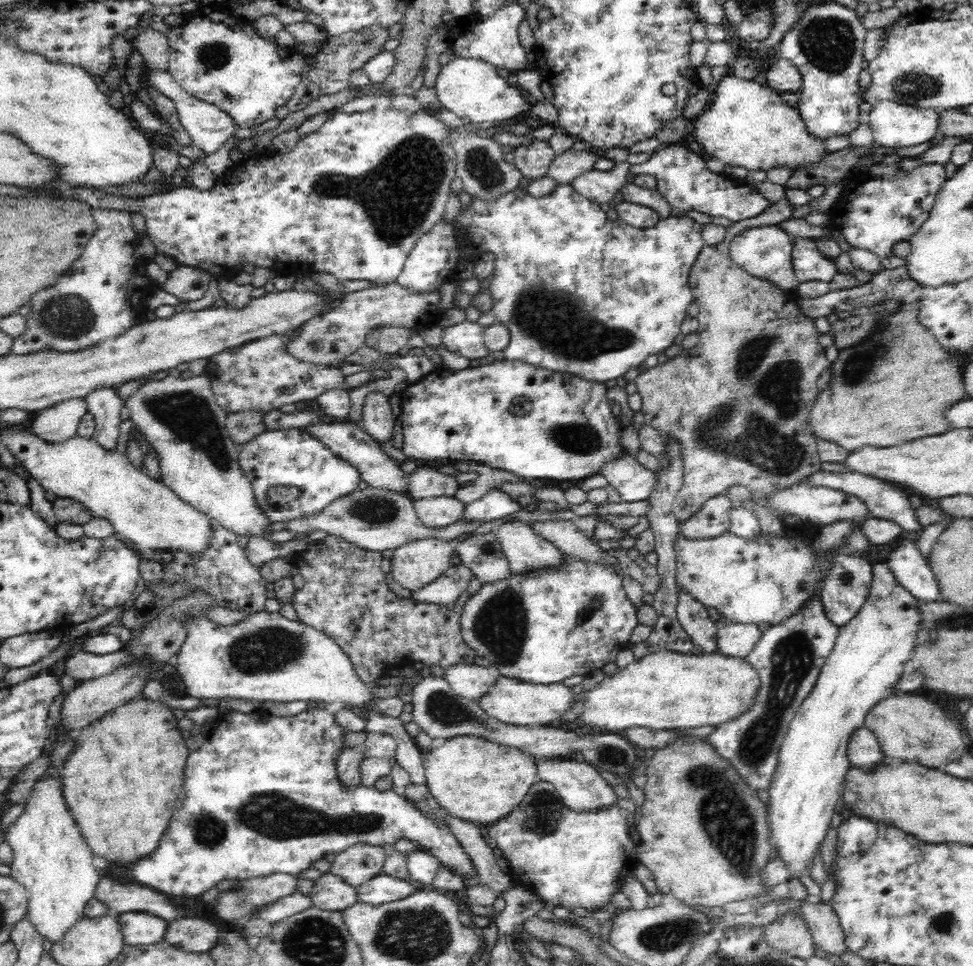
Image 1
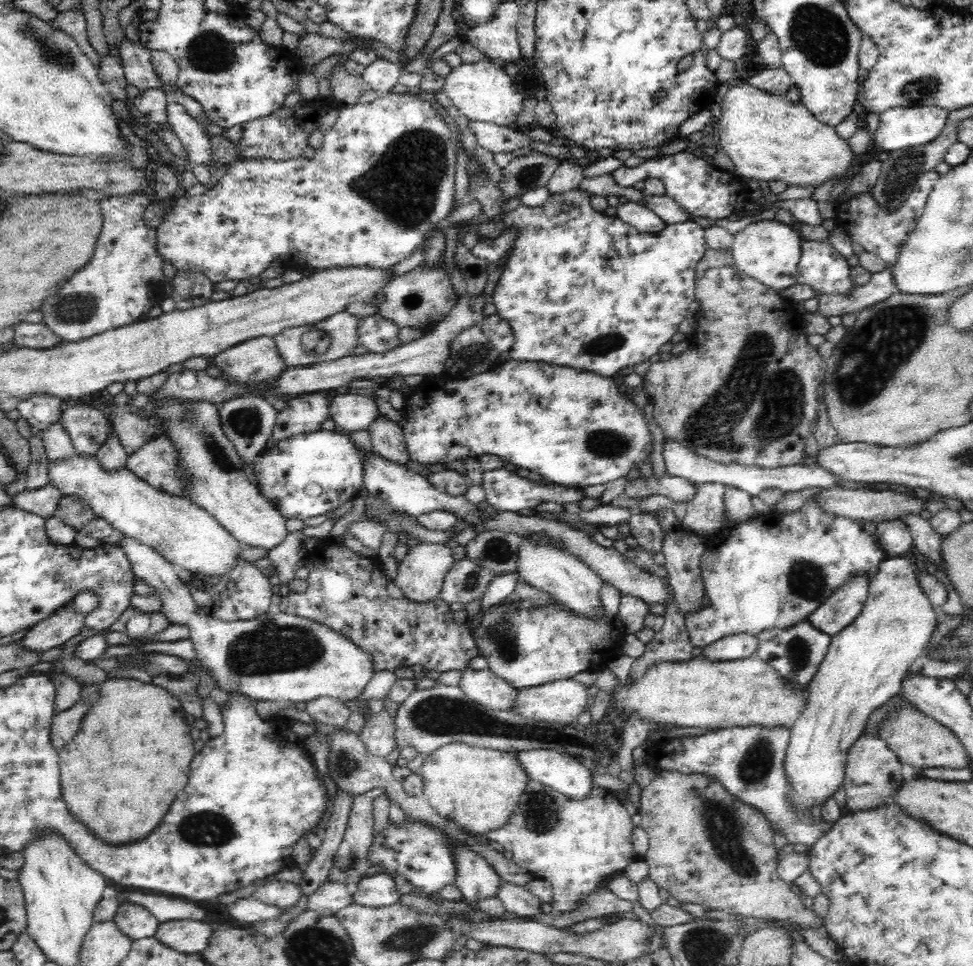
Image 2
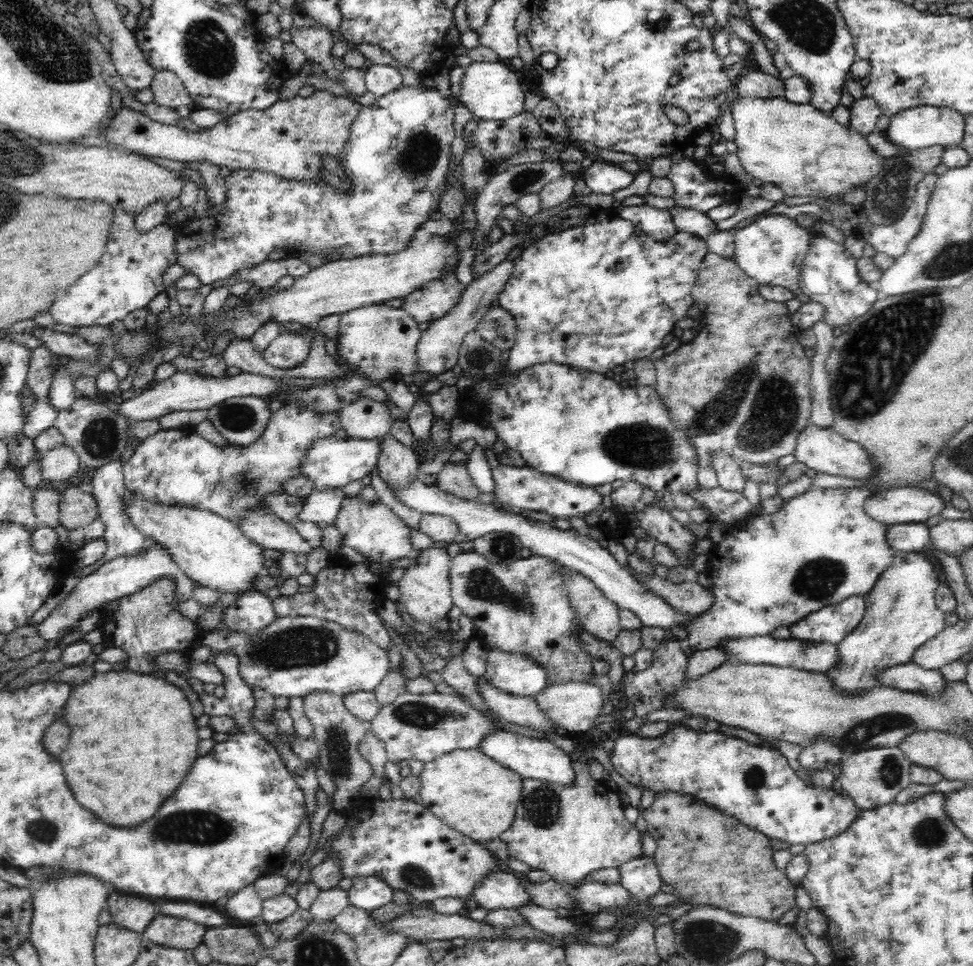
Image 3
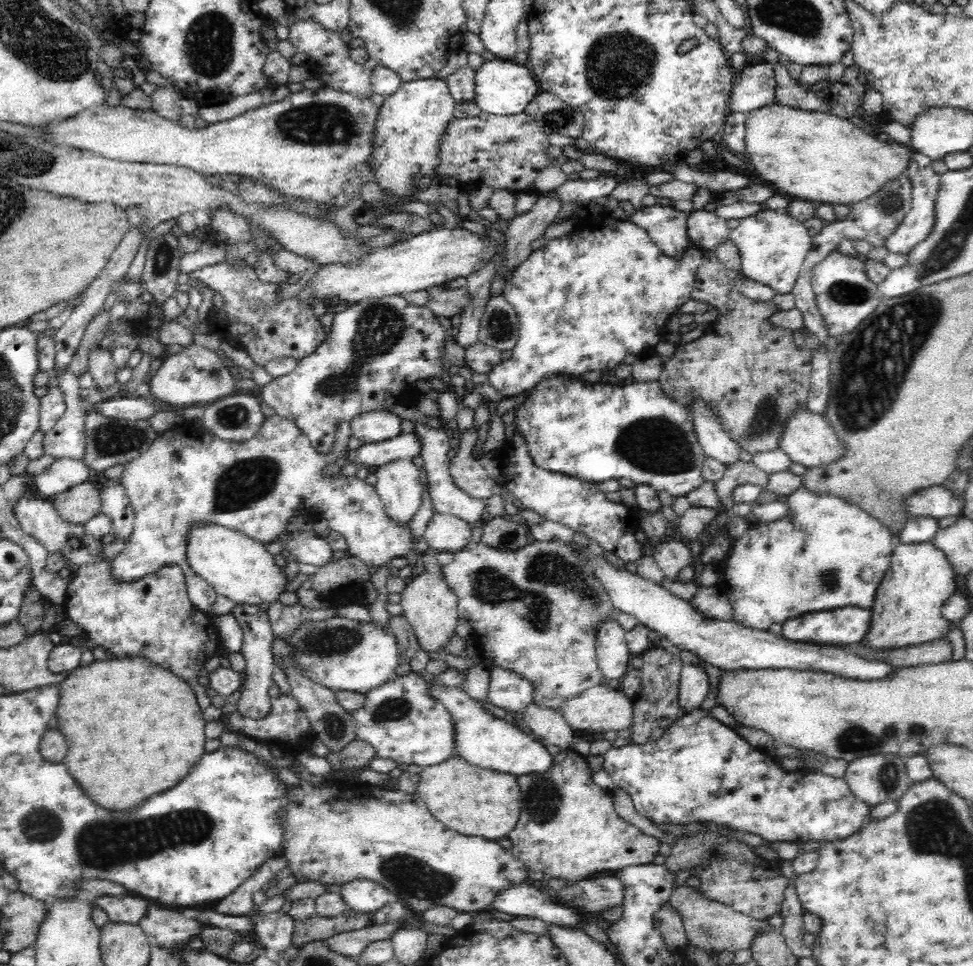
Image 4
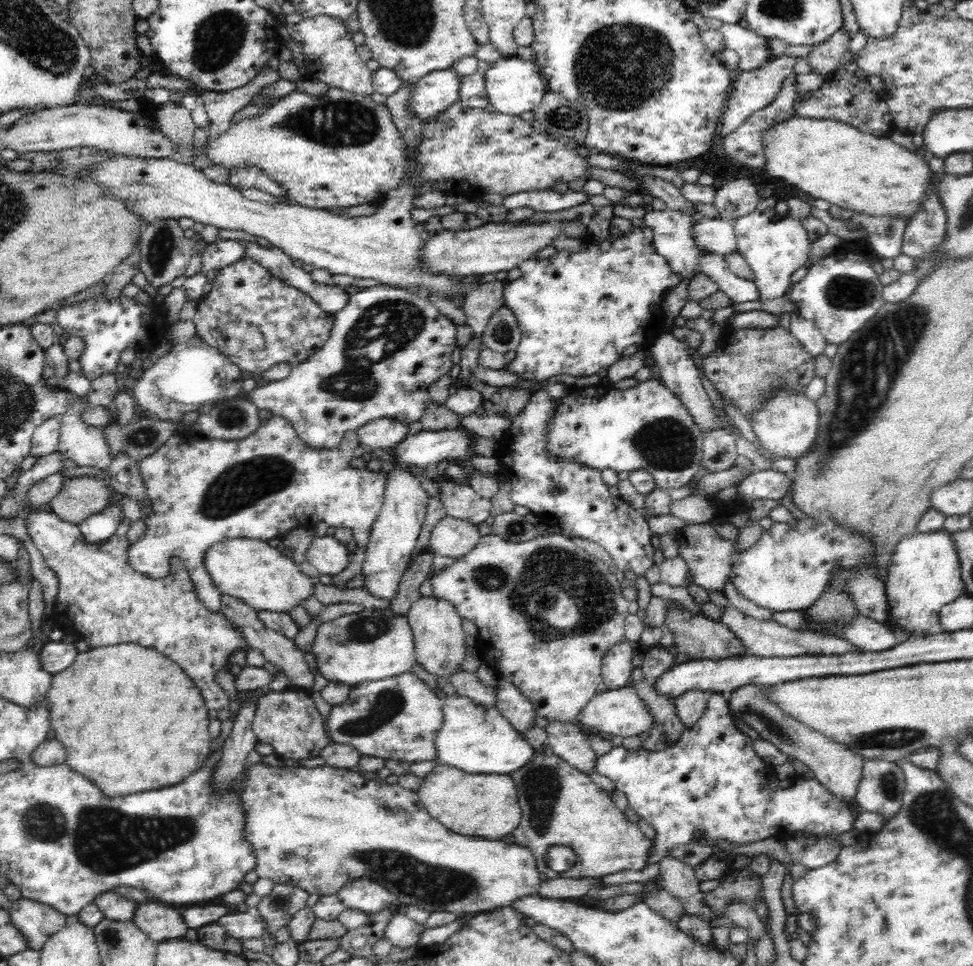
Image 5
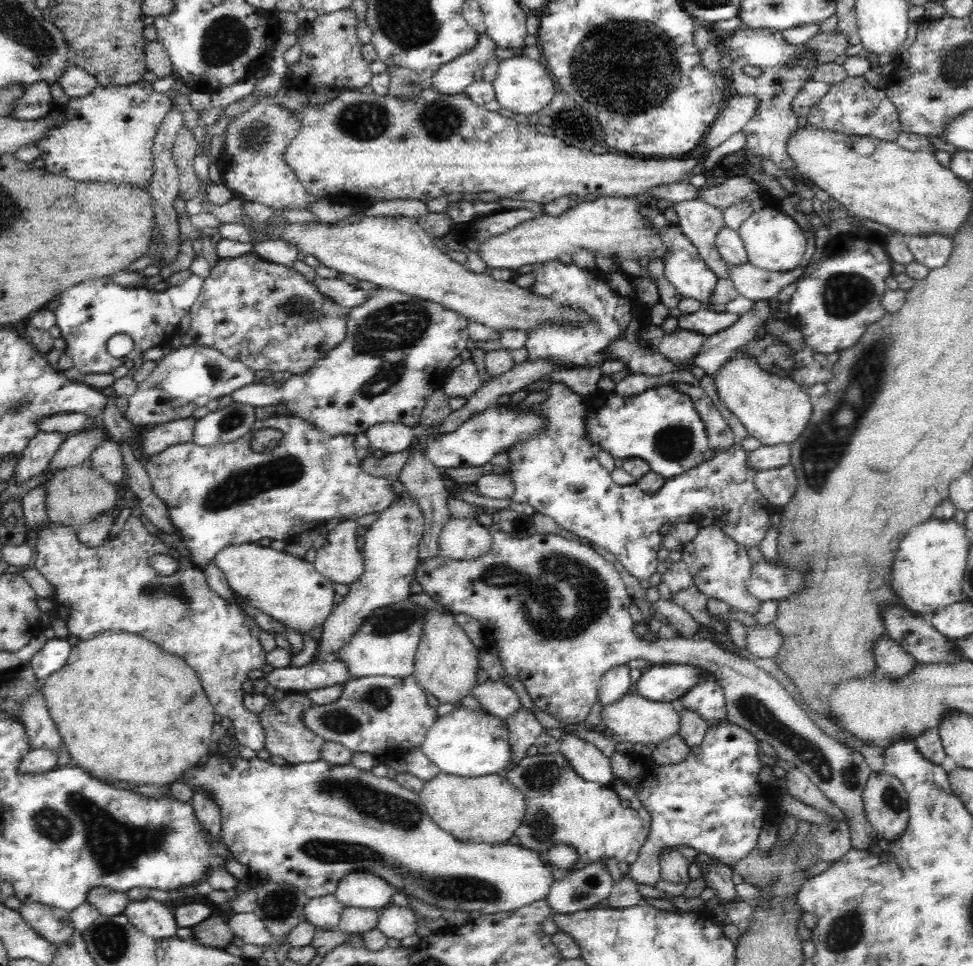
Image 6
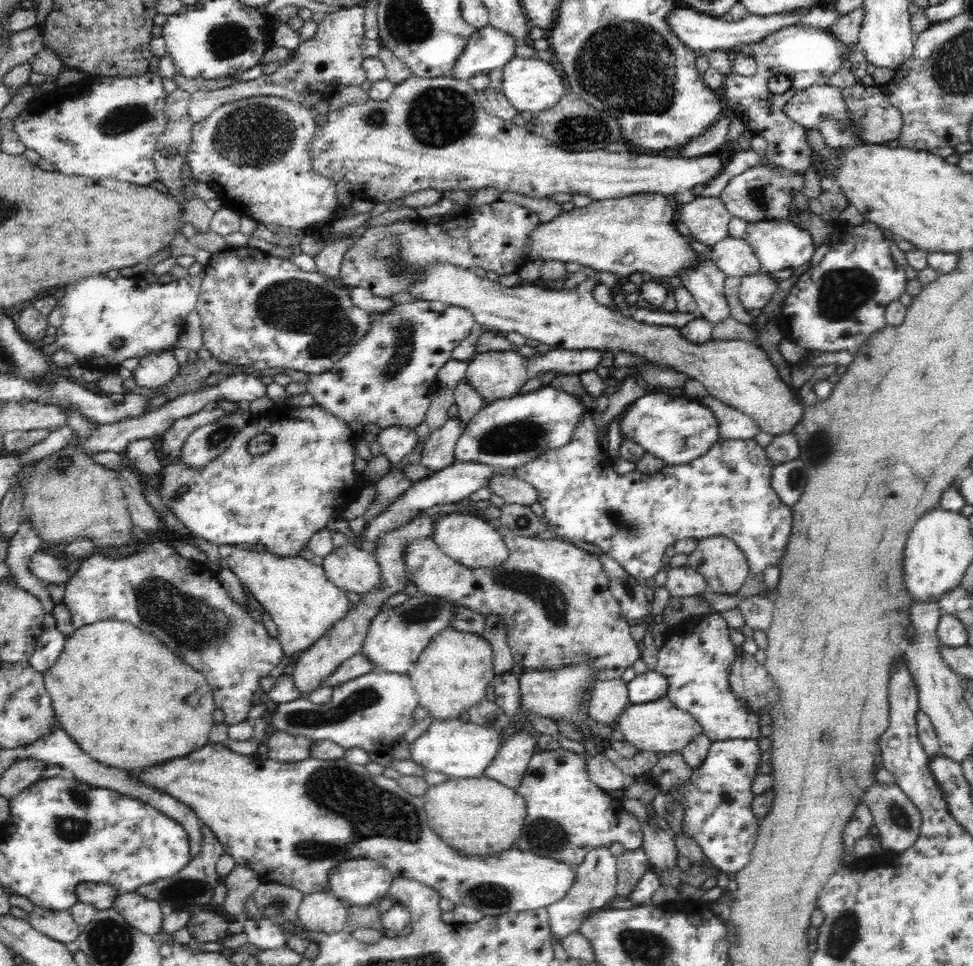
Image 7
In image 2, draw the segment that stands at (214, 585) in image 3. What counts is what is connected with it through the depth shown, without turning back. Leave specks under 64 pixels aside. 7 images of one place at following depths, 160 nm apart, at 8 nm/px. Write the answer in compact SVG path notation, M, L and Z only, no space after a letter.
M75 453L69 458L50 460L48 464L49 484L60 489L63 495L80 497L80 500L86 501L92 507L96 518L107 520L124 536L136 539L153 548L176 568L189 570L193 575L220 576L220 574L226 574L230 568L234 568L234 564L238 562L240 547L243 543L232 537L216 518L194 504L186 496L182 498L150 486L148 482L132 474L132 471L128 470L126 466L118 471L106 471L100 467L99 459L95 455Z

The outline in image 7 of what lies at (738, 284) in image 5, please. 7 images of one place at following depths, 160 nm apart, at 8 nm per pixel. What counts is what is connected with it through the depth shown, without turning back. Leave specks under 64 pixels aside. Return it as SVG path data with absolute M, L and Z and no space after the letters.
M696 197L692 202L682 205L678 217L682 219L684 224L687 224L696 240L708 246L712 247L729 236L731 214L728 212L726 205L720 201L720 197Z

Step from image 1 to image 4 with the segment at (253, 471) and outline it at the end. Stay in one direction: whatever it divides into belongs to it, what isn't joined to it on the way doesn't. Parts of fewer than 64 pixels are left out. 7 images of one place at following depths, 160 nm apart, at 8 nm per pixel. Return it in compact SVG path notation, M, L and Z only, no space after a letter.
M400 433L384 442L368 442L355 450L348 450L344 459L354 463L357 468L382 467L386 462L400 458L414 460L414 456L421 455L420 450L422 441L416 433Z

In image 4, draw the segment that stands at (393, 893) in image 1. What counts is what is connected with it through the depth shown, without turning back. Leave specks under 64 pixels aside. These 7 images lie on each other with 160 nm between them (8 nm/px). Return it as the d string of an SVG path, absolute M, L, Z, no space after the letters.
M356 879L342 887L341 897L357 913L373 913L399 896L372 880Z

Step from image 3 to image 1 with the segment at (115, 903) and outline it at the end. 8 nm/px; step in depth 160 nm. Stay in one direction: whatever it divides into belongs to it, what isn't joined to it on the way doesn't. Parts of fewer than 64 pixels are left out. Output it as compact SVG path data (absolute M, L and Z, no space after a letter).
M145 912L119 914L117 919L121 924L124 943L130 948L145 947L160 942L169 925L169 921Z

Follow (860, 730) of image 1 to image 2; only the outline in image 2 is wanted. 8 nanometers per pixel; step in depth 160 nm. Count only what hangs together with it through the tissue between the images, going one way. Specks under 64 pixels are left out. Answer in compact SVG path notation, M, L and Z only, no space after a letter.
M862 734L850 747L844 771L843 787L846 794L846 806L852 811L871 810L886 804L892 790L904 782L904 778L916 771L910 765L900 762L896 753L890 750L888 743L872 734Z

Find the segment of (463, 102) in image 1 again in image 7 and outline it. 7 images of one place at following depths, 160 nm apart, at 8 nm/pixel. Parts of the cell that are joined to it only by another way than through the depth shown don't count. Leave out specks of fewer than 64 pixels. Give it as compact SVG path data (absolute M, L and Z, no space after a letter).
M515 56L508 64L504 64L502 69L502 94L520 113L537 114L540 111L548 110L569 92L568 87L564 85L564 79L560 77L560 71L556 70L556 67L552 66L551 62Z

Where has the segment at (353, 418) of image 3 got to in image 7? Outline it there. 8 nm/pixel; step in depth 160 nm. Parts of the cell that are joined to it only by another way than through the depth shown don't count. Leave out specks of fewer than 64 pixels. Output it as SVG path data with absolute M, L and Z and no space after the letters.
M389 426L388 428L380 429L376 438L382 447L381 453L392 464L392 471L396 469L398 462L406 454L410 454L414 450L414 446L419 442L415 429L407 426Z

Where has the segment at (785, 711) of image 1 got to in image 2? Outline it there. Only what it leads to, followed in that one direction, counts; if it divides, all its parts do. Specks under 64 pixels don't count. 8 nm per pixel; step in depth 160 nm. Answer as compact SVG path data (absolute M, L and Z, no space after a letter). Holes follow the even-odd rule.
M804 619L794 626L781 629L771 640L759 641L754 656L772 665L772 669L776 669L776 673L784 677L788 685L803 689L809 686L818 672L820 663L829 649L831 638L830 634L824 634L824 631L813 626L811 620ZM734 726L712 729L700 736L683 736L653 742L645 764L654 771L678 770L682 774L707 774L722 782L724 790L742 802L754 806L770 823L772 831L784 832L787 842L793 845L814 845L827 834L834 822L820 818L793 818L788 804L788 777L784 772L784 758L791 729L787 726Z

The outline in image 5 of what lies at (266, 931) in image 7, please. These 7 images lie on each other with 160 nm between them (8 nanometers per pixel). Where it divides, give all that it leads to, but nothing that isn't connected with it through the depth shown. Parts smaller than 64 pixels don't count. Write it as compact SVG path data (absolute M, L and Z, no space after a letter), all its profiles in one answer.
M253 910L237 913L226 913L218 918L218 923L238 940L248 940L248 938L262 938L264 934L265 922L263 918Z

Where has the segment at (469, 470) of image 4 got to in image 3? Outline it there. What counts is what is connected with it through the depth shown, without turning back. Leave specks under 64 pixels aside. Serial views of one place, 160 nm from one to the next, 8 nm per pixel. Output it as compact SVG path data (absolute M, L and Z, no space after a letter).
M446 461L445 466L437 474L435 485L440 487L440 490L458 498L476 500L476 497L480 494L480 489L472 481L467 464L463 461Z

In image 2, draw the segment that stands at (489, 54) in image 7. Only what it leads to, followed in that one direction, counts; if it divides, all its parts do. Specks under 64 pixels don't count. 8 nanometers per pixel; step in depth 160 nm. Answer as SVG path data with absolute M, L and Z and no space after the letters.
M405 90L403 93L385 93L370 103L341 105L336 122L324 133L322 148L314 150L316 156L312 160L300 158L252 158L237 160L231 163L225 174L206 194L196 198L180 198L156 229L156 249L164 260L175 266L180 272L200 272L213 283L224 280L244 281L249 276L258 276L268 268L271 262L279 260L284 269L338 269L344 267L366 266L374 269L388 267L406 260L425 240L426 232L433 230L442 218L446 218L452 210L454 198L454 174L456 172L457 149L447 122L430 102L422 99L417 90Z

